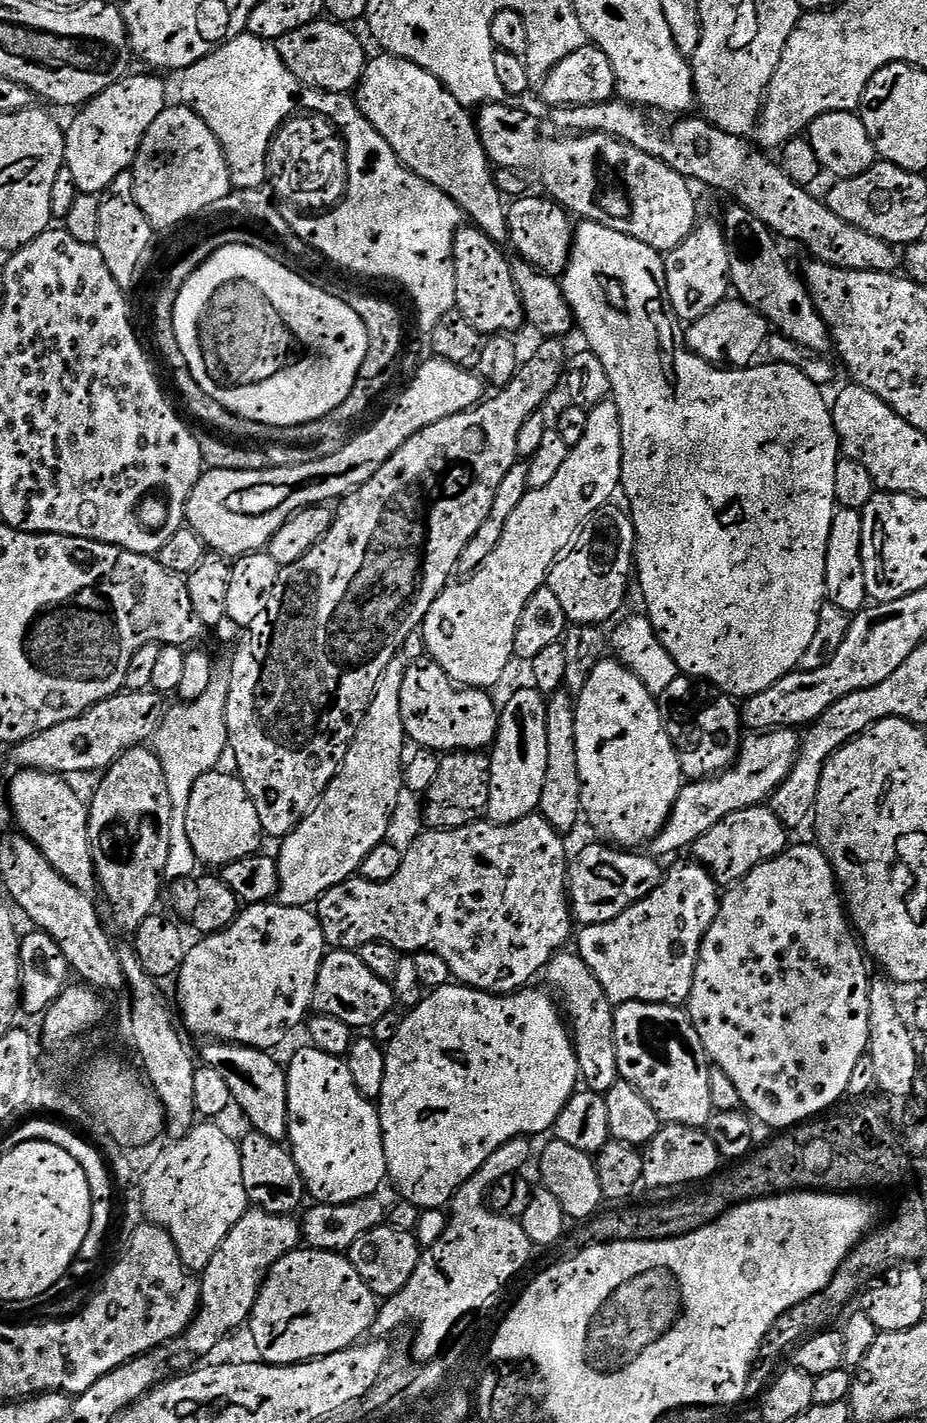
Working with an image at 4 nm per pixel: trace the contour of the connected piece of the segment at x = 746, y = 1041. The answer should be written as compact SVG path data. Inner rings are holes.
M798 848L789 851L783 859L757 869L739 890L729 895L733 895L729 900L727 897L723 901L720 920L708 935L708 940L704 944L704 953L700 955L700 973L696 975L696 987L690 993L690 1003L686 1008L688 1021L692 1024L692 1031L699 1047L705 1053L708 1051L712 1055L711 1063L716 1064L730 1080L730 1086L734 1086L736 1100L744 1115L753 1125L760 1127L761 1124L766 1131L772 1132L768 1134L791 1132L805 1122L835 1109L849 1095L848 1087L850 1078L854 1074L854 1066L858 1066L858 1062L870 1048L868 1042L870 968L864 965L864 956L860 953L859 942L856 941L857 933L854 931L848 906L844 902L844 893L840 891L836 872L833 871L832 863L823 851L820 853L812 848Z

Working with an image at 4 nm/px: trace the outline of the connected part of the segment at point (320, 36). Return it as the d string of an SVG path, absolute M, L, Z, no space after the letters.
M317 18L279 37L278 51L284 57L289 71L311 88L344 98L363 85L370 67L368 48L364 45L365 37L360 37L352 28L355 27L343 20Z

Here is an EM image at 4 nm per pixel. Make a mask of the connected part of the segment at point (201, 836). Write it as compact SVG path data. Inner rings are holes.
M235 775L208 776L198 786L188 815L190 846L208 874L228 874L232 869L265 855L266 837L254 798Z

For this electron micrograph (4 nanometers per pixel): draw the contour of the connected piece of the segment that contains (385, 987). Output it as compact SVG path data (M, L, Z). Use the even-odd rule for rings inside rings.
M340 950L329 955L322 970L314 1008L319 1015L342 1022L349 1033L368 1034L373 1031L371 1028L386 1023L399 1010L400 996L396 987L395 983L378 978L355 951Z

